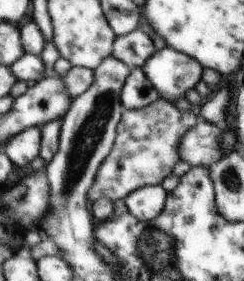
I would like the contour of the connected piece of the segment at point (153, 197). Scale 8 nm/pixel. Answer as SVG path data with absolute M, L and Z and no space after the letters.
M161 185L146 186L124 198L126 208L138 221L150 221L164 209L167 192Z

